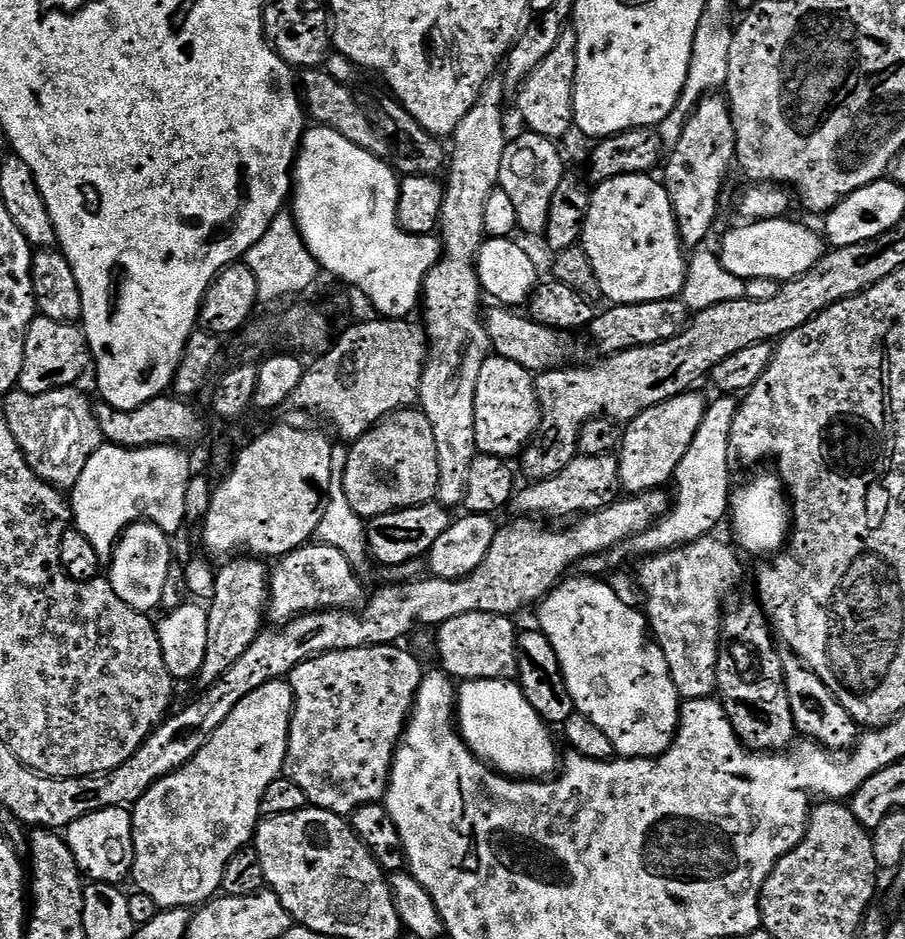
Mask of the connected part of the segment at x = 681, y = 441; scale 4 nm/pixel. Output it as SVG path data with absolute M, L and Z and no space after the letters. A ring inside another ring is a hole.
M689 390L638 414L623 429L618 459L620 486L625 493L664 488L667 480L669 483L675 477L682 458L686 458L686 450L690 450L690 442L694 442L694 434L698 434L698 426L702 426L705 407L706 400L696 390Z

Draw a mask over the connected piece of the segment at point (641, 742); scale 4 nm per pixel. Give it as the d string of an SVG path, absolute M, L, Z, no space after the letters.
M587 574L563 579L539 603L537 627L558 656L560 675L566 682L573 709L579 715L590 718L590 722L594 722L594 726L610 738L617 757L654 760L674 742L676 729L680 726L682 701L674 686L674 678L670 678L666 654L662 654L660 645L650 638L647 615L639 607L631 608L604 582Z

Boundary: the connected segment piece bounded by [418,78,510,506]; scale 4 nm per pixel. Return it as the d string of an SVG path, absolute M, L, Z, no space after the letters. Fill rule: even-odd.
M493 78L490 80L487 80L487 82L484 83L484 89L480 92L480 97L478 98L478 102L474 102L474 106L470 106L470 114L466 114L466 118L462 118L462 122L458 122L458 126L453 130L450 140L450 171L447 173L448 180L446 179L446 187L444 190L444 201L442 202L442 210L440 211L440 227L438 229L439 235L443 239L443 256L437 262L434 267L429 270L429 273L426 274L425 280L424 280L424 286L423 286L423 295L422 295L422 312L424 310L424 317L422 317L422 323L424 326L424 331L428 334L428 361L424 364L424 373L422 374L422 386L420 387L420 399L418 401L419 407L424 411L426 414L426 418L430 418L430 426L434 426L434 438L436 439L436 445L438 446L438 490L436 491L436 500L439 501L439 503L445 505L445 506L453 506L452 504L457 504L457 506L463 505L464 502L464 495L466 494L466 478L470 478L470 466L474 462L474 458L476 457L477 450L476 450L476 435L474 434L474 390L478 390L478 373L482 371L482 362L486 362L486 358L490 354L490 349L492 346L492 343L490 342L490 338L488 337L488 325L486 323L485 317L482 315L482 308L480 312L480 296L482 297L482 289L479 282L479 274L476 272L476 258L479 254L479 250L481 246L483 246L484 241L486 239L484 234L484 227L486 226L486 201L490 198L490 194L494 194L494 190L497 188L500 182L500 171L502 170L502 154L506 154L506 146L508 145L509 139L510 139L510 132L507 132L506 129L504 129L504 99L506 99L506 93L504 90L504 81L500 78Z

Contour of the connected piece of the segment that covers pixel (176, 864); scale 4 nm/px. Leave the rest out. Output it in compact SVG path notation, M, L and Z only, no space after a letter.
M287 679L258 686L254 694L246 694L246 698L234 706L230 718L226 718L226 722L214 730L210 742L206 742L206 746L202 746L202 750L198 750L198 754L194 754L186 766L154 782L150 790L146 790L146 794L142 794L142 798L131 805L134 862L130 880L136 883L135 891L150 894L150 898L154 898L157 909L195 909L207 904L221 891L222 874L226 874L230 858L253 843L256 825L262 819L260 807L266 786L281 779L294 705L296 699Z

